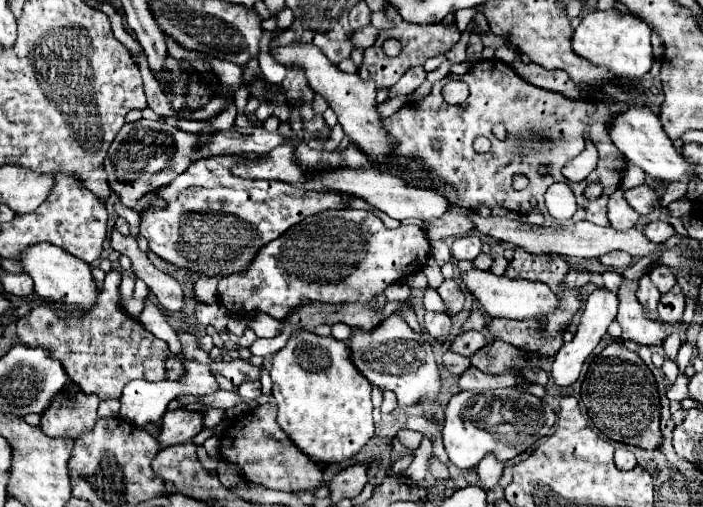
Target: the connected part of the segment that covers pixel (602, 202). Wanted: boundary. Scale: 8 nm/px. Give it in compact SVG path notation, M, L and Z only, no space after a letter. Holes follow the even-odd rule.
M482 59L470 67L468 73L460 75L460 79L470 87L470 97L462 105L448 105L442 99L442 87L446 81L450 81L452 75L444 77L442 81L432 85L432 93L420 101L410 103L410 107L402 107L396 115L386 119L386 129L390 137L398 139L402 143L400 153L404 159L410 153L416 153L422 157L422 161L428 165L434 175L442 177L444 183L438 187L450 201L458 203L460 207L466 209L476 209L480 203L494 207L502 205L508 211L514 213L526 213L530 211L530 197L534 197L548 221L552 221L548 209L544 207L544 193L550 187L550 183L562 181L572 187L576 201L578 201L578 211L574 213L572 221L590 221L596 225L608 225L606 217L606 201L608 195L614 193L620 185L622 173L626 169L626 159L624 155L612 145L608 137L608 121L612 119L614 113L626 109L626 105L644 105L646 93L638 93L636 99L632 101L630 95L626 95L622 89L608 87L604 91L602 101L570 101L558 93L544 91L540 87L534 87L526 83L522 77L514 73L514 69L500 59ZM494 123L504 123L506 125L506 139L498 141L492 135ZM584 131L588 133L588 139L598 147L598 167L590 175L588 181L600 181L604 185L604 195L598 199L586 199L584 197L584 187L588 181L582 183L570 183L562 175L562 167L566 161L578 157L584 147L586 147L586 137ZM484 135L490 139L492 147L488 153L478 155L472 149L472 141ZM438 139L442 143L440 151L434 151L430 143ZM540 163L548 163L552 175L540 175L538 167ZM514 173L524 173L530 179L528 189L524 191L514 191L512 189L512 175Z

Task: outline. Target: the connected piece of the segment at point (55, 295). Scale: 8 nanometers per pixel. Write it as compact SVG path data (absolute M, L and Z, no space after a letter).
M38 243L32 245L30 249L26 249L22 253L22 259L26 273L34 279L34 291L38 293L38 297L48 303L50 307L54 307L54 313L62 319L66 319L68 315L74 317L84 317L88 313L88 309L92 309L96 305L98 299L98 287L96 281L92 277L90 265L86 265L84 261L78 261L78 257L66 253L60 247L54 247L50 243Z

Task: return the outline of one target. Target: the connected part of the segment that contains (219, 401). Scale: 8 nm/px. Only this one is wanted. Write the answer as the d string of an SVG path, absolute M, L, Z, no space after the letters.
M216 391L208 397L200 397L200 403L204 407L216 407L216 409L228 409L236 403L240 403L240 395L238 393L228 393L228 391Z

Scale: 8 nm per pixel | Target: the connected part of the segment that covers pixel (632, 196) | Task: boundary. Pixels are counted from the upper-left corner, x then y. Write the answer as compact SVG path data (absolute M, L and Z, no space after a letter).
M638 185L632 187L628 191L624 191L628 205L638 211L640 215L648 215L652 213L652 209L658 205L658 193L654 189L650 189L648 185Z

